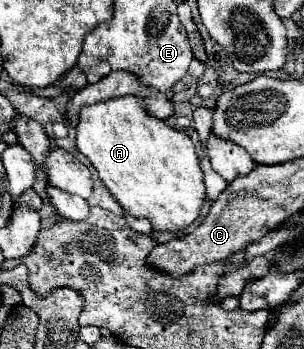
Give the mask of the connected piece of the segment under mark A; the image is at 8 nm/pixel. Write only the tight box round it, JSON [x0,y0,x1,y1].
[76,95,206,231]

